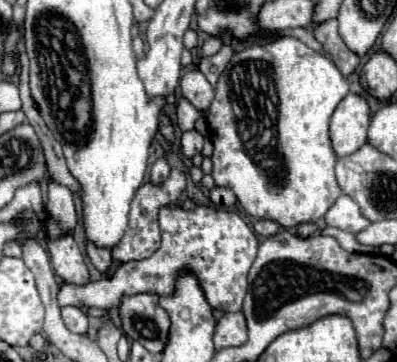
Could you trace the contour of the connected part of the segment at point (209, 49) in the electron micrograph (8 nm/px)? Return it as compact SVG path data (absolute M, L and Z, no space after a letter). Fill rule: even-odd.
M210 36L204 44L202 44L202 50L200 50L200 54L202 56L214 56L218 50L222 48L222 42L220 42L220 38L216 38L216 36Z

